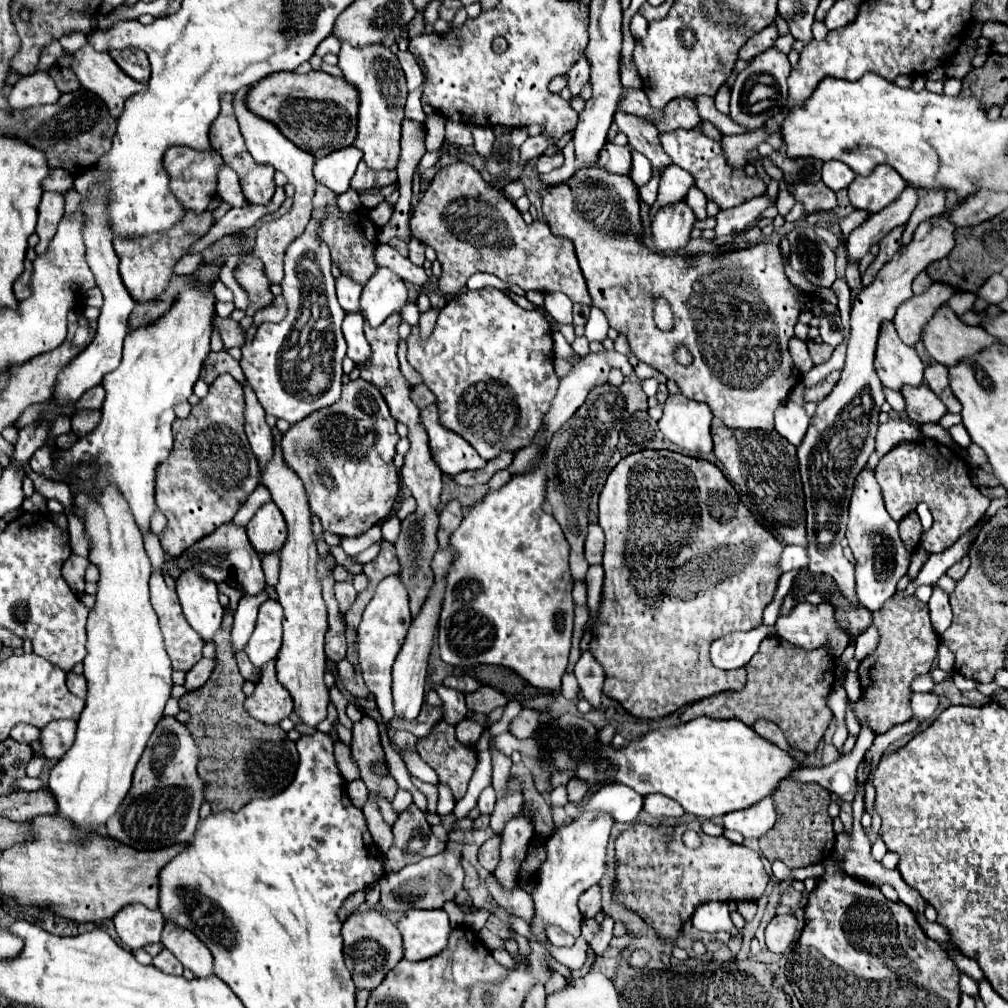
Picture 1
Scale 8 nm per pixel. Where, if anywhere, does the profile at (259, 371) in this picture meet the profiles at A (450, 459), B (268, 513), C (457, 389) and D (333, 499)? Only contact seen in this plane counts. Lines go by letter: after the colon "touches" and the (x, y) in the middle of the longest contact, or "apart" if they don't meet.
A: apart
B: apart
C: apart
D: touches (321, 408)

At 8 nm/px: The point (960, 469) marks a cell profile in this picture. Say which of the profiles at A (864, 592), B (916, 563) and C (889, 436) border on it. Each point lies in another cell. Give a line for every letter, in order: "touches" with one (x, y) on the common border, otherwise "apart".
A: touches (883, 498)
B: touches (923, 549)
C: touches (899, 443)

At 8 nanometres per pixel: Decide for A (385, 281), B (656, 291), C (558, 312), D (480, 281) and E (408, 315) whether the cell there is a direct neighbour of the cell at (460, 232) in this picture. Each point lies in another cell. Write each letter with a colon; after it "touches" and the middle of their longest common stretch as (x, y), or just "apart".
A: apart
B: touches (575, 255)
C: touches (561, 293)
D: touches (489, 273)
E: apart

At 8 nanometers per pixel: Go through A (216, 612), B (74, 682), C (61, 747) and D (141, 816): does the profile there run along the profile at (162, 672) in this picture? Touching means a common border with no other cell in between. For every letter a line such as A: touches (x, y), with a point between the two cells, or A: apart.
A: apart
B: touches (86, 685)
C: touches (71, 744)
D: touches (133, 771)

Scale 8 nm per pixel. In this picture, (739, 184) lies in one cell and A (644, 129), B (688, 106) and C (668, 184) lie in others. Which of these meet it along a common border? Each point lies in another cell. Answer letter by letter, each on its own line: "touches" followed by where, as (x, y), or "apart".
A: touches (664, 149)
B: touches (678, 130)
C: touches (687, 171)

